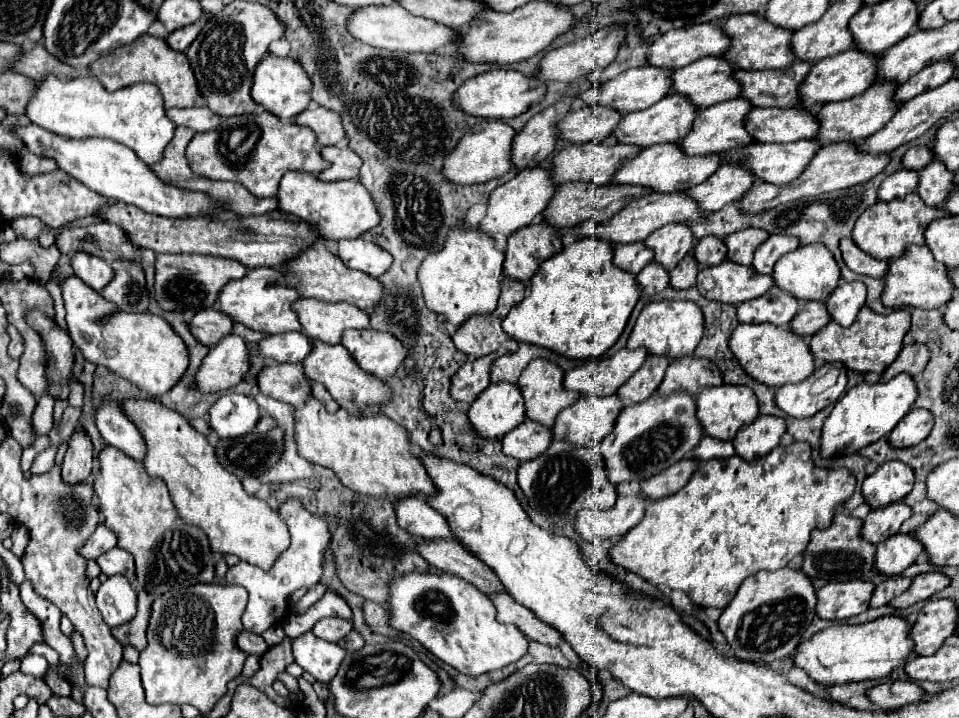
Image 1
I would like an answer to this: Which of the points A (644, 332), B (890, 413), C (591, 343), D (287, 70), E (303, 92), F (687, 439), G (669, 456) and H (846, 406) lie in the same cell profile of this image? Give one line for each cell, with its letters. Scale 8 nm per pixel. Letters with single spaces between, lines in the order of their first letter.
A
B H
C
D E
F G

